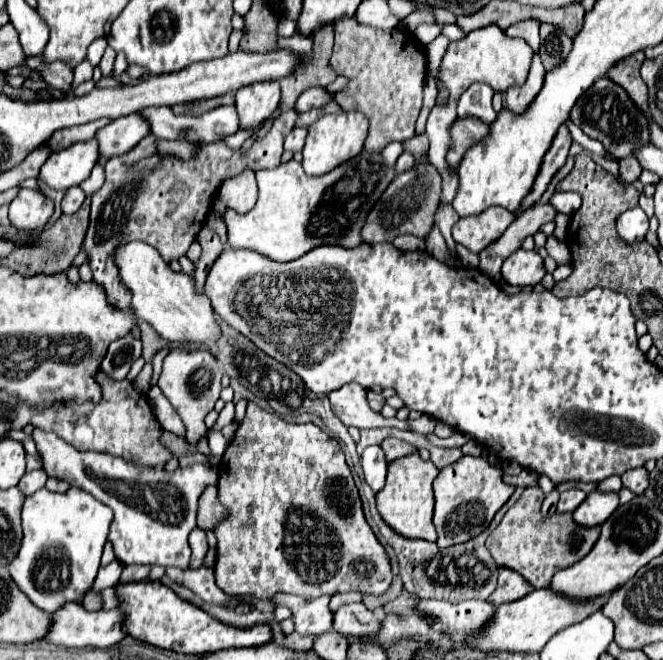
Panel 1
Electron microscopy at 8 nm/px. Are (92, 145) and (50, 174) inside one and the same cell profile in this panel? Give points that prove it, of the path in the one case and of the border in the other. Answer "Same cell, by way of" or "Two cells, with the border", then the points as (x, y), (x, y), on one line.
Same cell, by way of (62, 165)

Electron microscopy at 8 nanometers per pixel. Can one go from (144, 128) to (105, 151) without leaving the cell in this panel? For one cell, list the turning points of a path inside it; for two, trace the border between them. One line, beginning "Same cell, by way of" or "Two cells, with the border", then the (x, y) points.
Same cell, by way of (111, 151)

